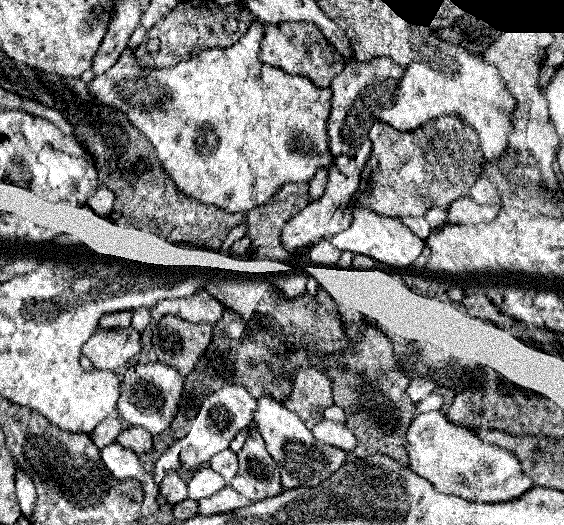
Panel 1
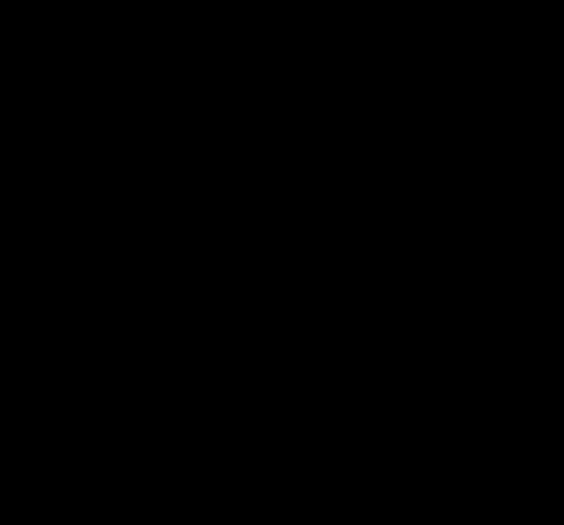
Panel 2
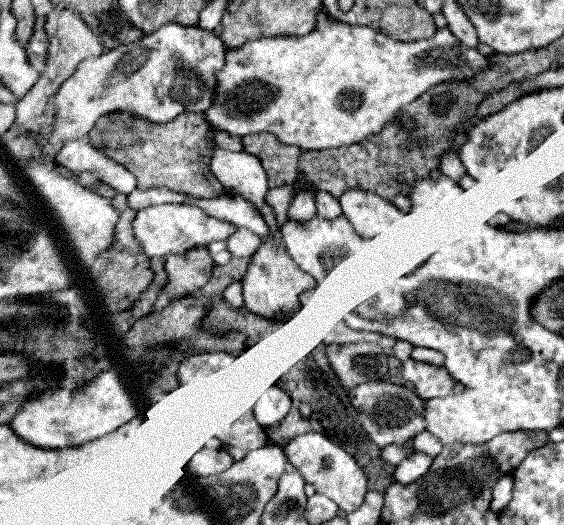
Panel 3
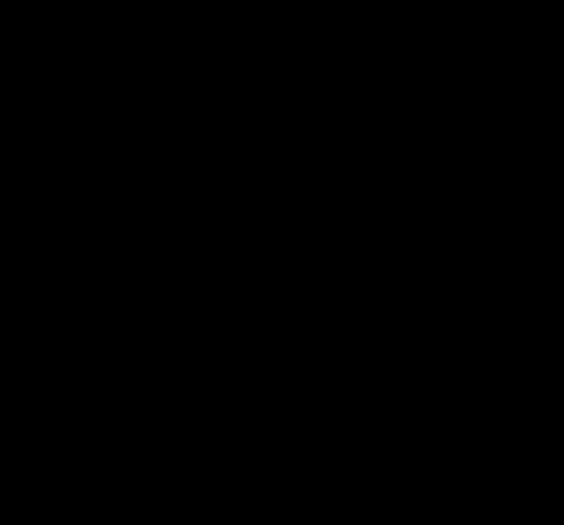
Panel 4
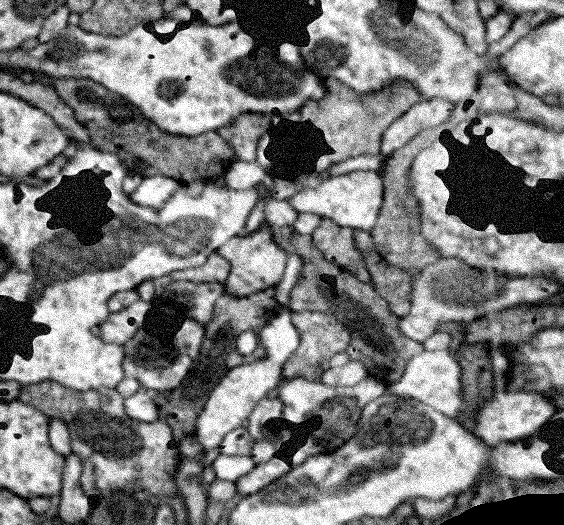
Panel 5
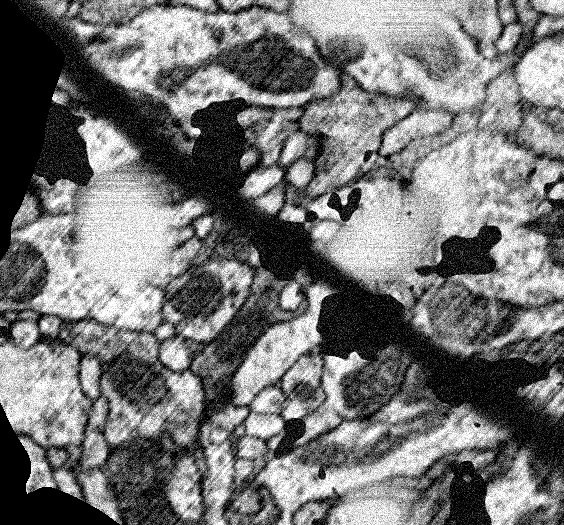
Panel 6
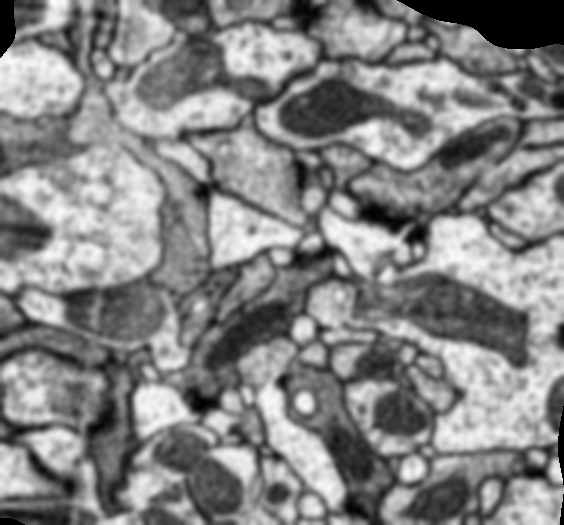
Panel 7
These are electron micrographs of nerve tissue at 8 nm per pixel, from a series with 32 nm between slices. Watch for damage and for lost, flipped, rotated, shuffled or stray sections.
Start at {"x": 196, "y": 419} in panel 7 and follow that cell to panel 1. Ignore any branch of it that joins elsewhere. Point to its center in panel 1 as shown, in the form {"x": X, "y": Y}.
{"x": 458, "y": 463}

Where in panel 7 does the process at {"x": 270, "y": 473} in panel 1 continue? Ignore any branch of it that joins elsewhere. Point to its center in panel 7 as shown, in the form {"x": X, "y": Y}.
{"x": 281, "y": 488}

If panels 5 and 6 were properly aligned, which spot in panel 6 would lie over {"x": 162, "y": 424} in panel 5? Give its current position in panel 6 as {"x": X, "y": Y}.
{"x": 195, "y": 376}

